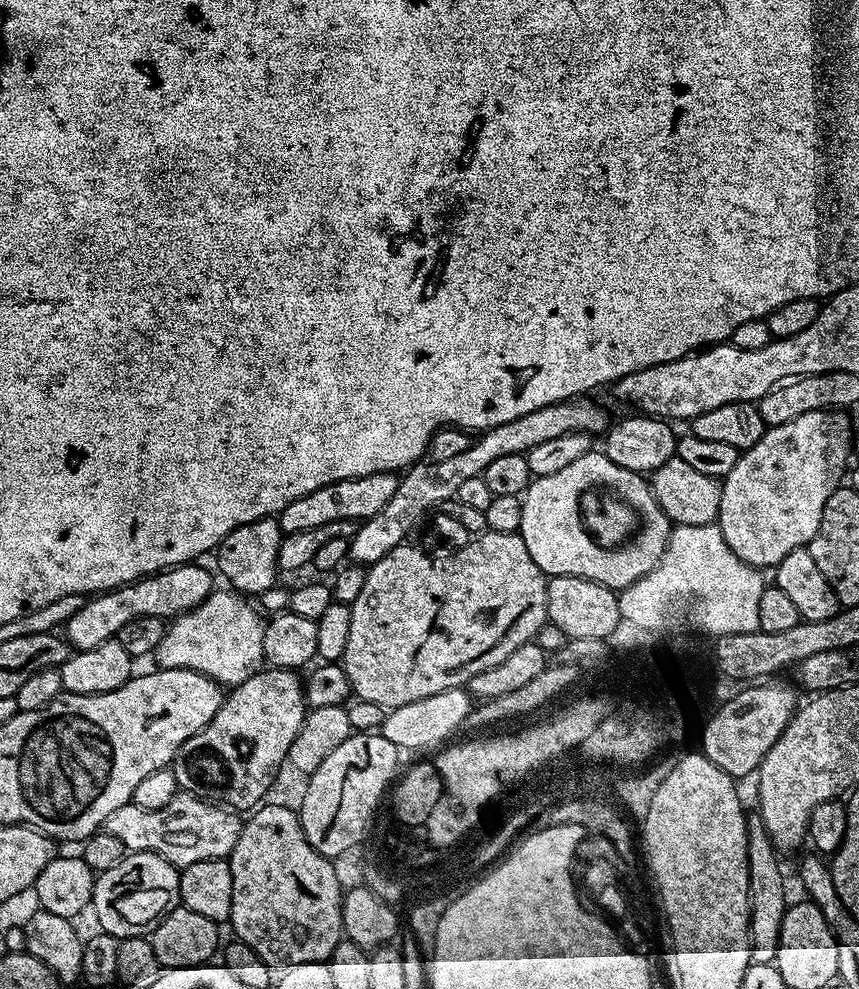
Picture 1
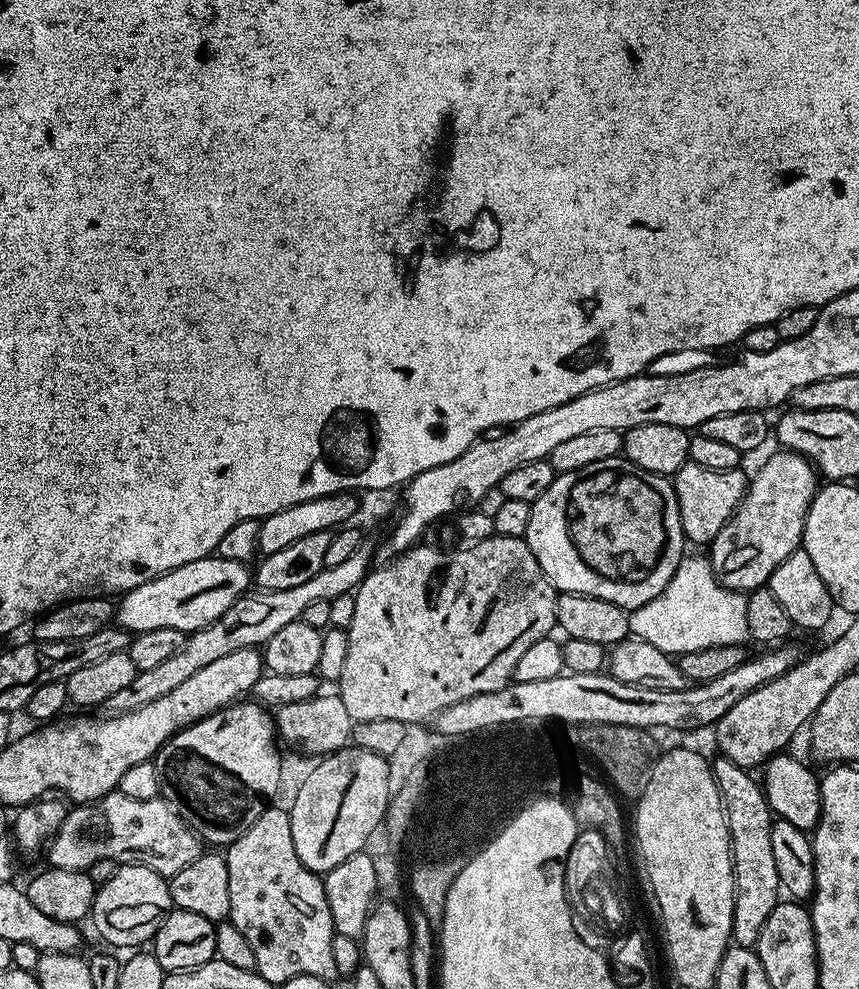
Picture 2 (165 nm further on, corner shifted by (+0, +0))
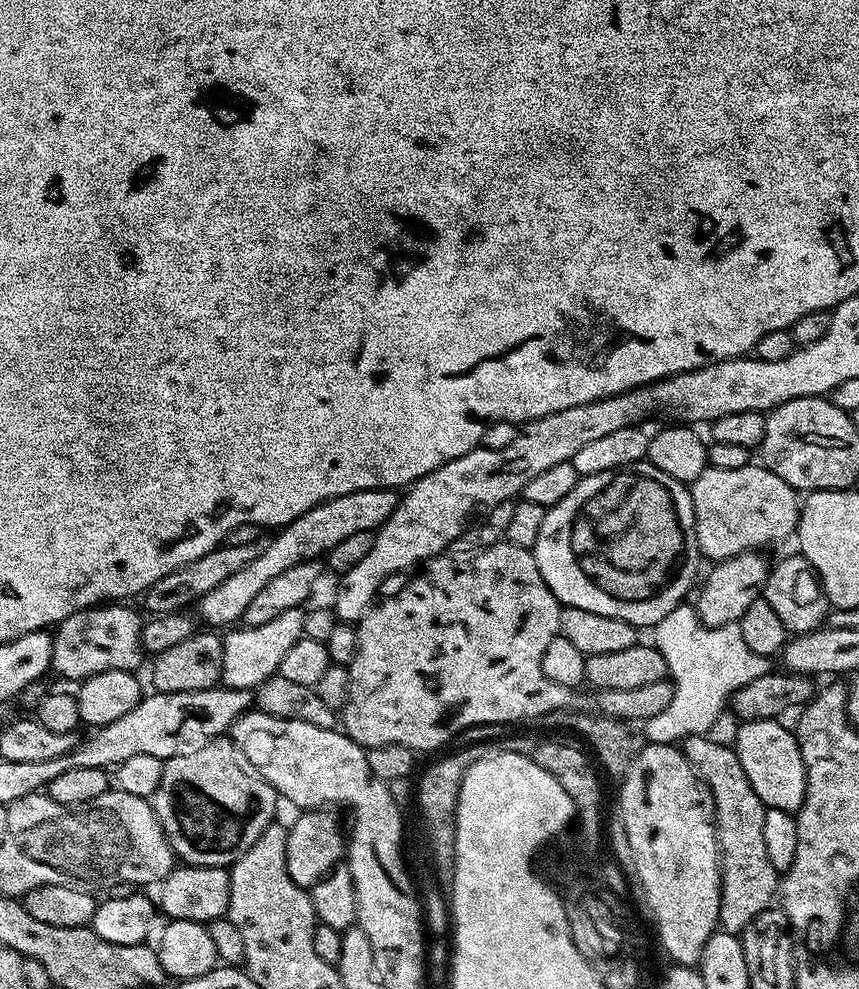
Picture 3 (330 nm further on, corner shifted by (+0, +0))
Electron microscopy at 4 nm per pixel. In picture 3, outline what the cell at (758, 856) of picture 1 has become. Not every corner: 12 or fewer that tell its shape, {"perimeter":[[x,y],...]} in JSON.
{"perimeter":[[735,747],[682,751],[712,795],[720,922],[740,936],[773,907],[764,804]]}

